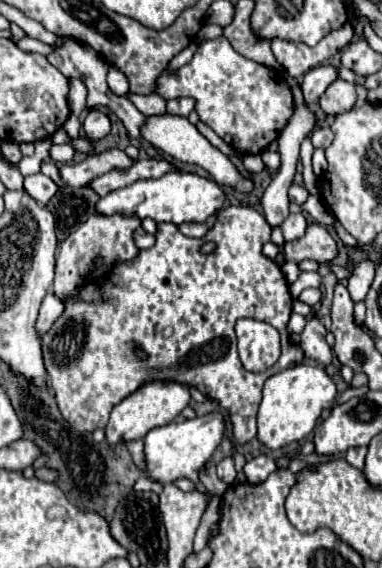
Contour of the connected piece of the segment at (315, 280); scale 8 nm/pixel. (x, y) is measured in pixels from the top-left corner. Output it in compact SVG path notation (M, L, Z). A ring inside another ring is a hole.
M301 272L301 276L289 286L291 290L291 296L293 298L299 298L299 294L309 288L309 286L319 286L321 284L321 276L317 272Z

